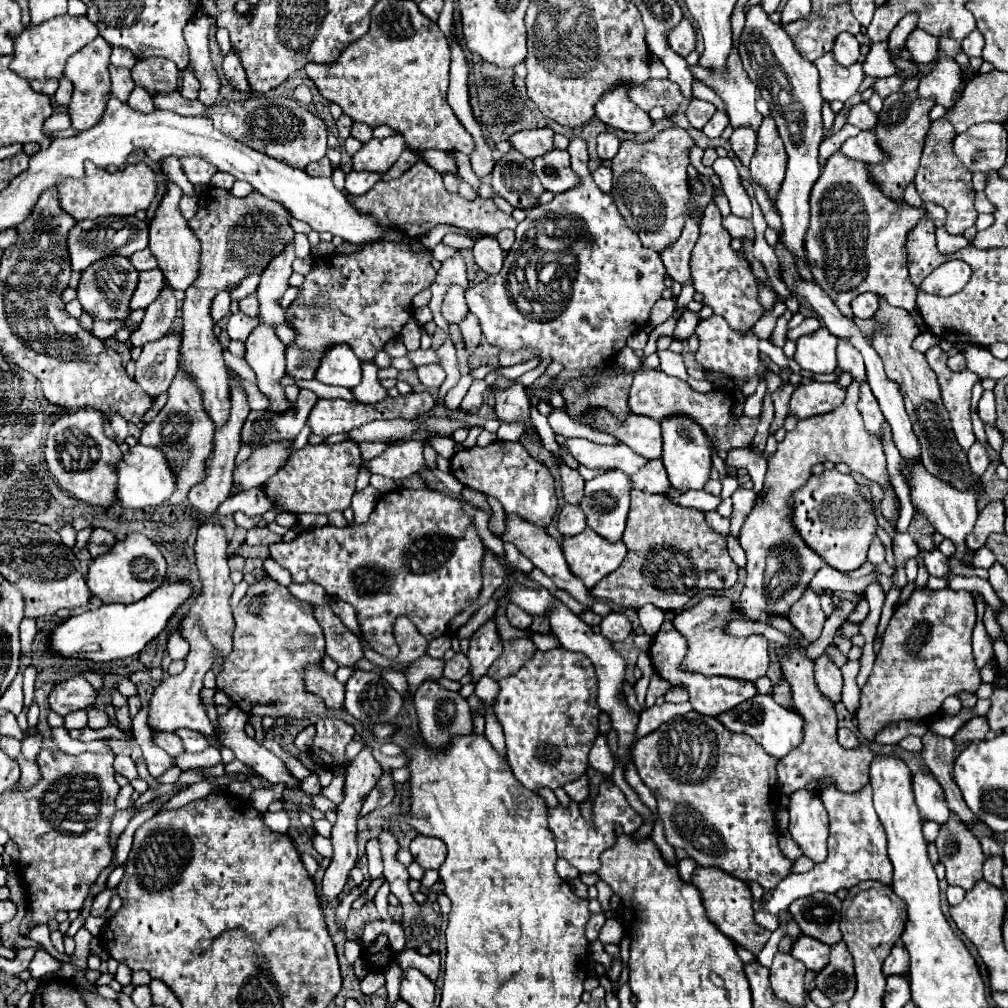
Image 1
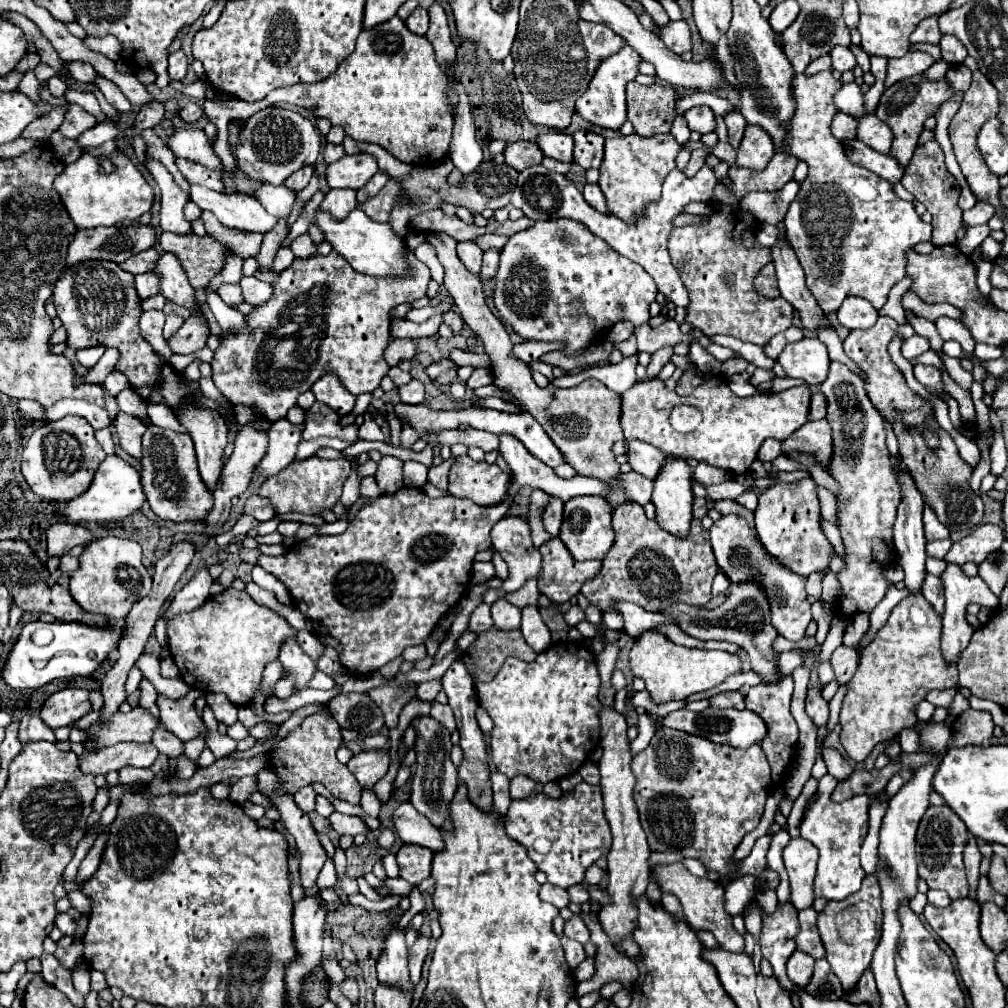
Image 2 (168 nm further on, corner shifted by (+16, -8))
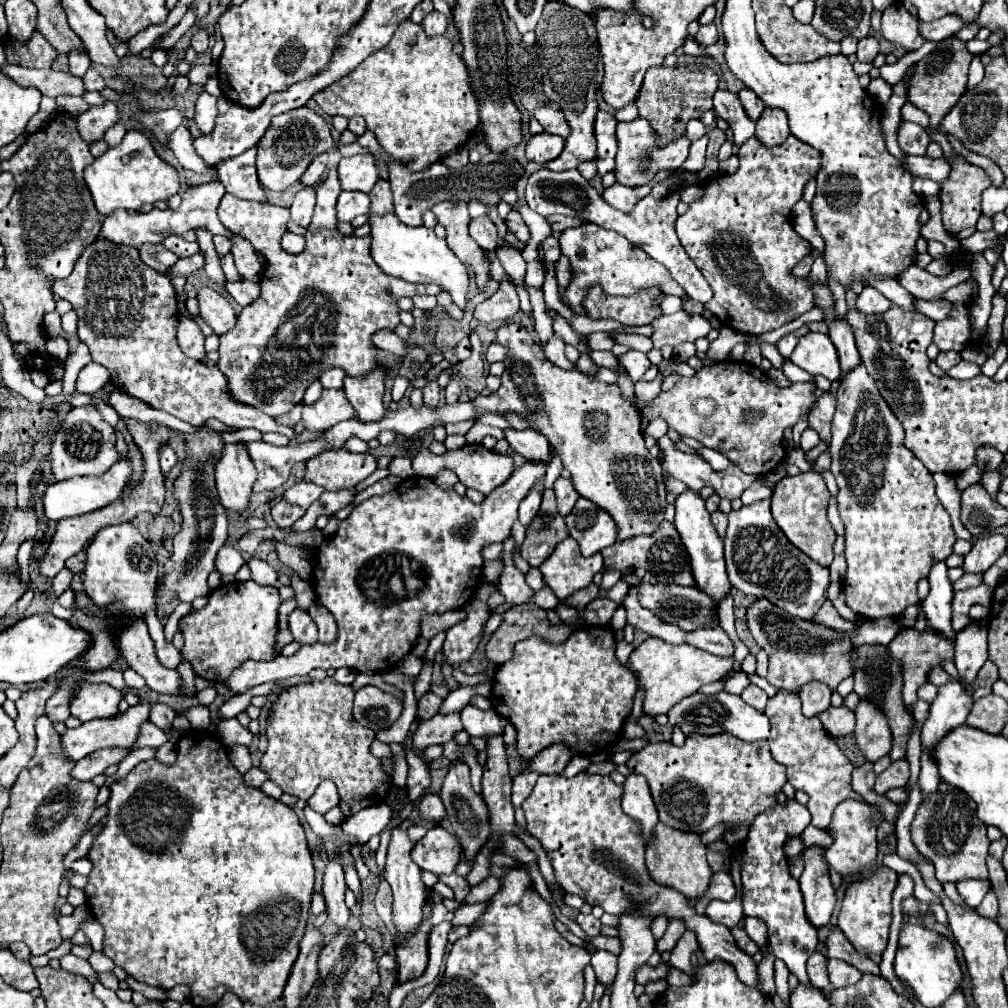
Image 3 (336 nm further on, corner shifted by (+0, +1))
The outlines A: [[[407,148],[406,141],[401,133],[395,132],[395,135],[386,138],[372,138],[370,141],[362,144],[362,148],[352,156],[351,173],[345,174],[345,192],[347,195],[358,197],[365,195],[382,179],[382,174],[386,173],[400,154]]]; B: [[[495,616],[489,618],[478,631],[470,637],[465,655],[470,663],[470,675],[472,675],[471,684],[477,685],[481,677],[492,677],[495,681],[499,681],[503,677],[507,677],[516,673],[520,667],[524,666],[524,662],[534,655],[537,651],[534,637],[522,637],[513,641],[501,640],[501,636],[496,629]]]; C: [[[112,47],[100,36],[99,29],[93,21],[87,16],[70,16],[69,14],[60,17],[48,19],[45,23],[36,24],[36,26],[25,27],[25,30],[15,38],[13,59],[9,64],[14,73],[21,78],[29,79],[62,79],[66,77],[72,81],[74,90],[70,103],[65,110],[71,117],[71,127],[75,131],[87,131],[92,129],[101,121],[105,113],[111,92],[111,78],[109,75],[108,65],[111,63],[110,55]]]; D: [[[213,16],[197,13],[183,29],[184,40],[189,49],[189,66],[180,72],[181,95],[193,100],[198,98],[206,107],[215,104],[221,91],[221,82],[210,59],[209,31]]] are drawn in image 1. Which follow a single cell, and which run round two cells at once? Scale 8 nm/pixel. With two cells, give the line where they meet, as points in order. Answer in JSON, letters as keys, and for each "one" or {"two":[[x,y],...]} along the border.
{"A":{"two":[[353,170],[379,172],[381,174]]},"B":{"two":[[501,640],[502,653],[488,667],[488,673]]},"C":{"two":[[99,36],[87,42],[67,60],[64,65],[64,76]]},"D":{"two":[[190,65],[199,83],[198,97]]}}

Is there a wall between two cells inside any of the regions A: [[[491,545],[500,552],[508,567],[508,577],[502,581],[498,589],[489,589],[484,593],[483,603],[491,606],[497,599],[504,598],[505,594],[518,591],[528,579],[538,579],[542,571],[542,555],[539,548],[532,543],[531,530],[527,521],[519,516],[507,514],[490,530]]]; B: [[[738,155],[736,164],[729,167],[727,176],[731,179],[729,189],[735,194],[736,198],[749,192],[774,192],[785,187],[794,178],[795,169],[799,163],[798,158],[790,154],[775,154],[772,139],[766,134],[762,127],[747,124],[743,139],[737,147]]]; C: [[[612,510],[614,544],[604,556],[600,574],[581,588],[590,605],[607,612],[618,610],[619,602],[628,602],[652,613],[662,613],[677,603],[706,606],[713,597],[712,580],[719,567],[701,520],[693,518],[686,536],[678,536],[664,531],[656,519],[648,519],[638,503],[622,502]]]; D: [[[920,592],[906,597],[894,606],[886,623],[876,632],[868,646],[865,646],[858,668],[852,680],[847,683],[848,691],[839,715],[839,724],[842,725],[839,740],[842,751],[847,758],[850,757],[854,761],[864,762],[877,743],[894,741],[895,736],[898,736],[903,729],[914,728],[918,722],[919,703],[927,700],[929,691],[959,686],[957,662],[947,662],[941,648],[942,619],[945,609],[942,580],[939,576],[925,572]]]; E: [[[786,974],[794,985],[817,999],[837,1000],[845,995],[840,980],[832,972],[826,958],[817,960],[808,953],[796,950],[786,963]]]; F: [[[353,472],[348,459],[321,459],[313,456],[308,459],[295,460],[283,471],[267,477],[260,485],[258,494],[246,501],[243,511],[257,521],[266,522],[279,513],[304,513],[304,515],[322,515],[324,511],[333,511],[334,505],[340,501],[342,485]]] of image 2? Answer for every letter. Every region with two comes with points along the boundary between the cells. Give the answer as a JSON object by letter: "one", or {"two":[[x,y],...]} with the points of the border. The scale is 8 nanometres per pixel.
{"A":"one","B":{"two":[[774,153],[762,170],[745,169],[735,164]]},"C":"one","D":{"two":[[921,593],[931,606],[942,614]]},"E":{"two":[[817,960],[814,963],[814,968],[808,982],[802,987]]},"F":{"two":[[256,494],[264,497],[276,514]]}}

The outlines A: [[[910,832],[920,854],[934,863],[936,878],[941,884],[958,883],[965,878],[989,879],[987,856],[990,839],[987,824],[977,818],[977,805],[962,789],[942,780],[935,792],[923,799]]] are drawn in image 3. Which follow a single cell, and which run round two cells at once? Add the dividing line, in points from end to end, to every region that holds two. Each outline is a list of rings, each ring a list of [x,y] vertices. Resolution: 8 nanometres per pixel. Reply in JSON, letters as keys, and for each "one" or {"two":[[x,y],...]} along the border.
{"A":"one"}

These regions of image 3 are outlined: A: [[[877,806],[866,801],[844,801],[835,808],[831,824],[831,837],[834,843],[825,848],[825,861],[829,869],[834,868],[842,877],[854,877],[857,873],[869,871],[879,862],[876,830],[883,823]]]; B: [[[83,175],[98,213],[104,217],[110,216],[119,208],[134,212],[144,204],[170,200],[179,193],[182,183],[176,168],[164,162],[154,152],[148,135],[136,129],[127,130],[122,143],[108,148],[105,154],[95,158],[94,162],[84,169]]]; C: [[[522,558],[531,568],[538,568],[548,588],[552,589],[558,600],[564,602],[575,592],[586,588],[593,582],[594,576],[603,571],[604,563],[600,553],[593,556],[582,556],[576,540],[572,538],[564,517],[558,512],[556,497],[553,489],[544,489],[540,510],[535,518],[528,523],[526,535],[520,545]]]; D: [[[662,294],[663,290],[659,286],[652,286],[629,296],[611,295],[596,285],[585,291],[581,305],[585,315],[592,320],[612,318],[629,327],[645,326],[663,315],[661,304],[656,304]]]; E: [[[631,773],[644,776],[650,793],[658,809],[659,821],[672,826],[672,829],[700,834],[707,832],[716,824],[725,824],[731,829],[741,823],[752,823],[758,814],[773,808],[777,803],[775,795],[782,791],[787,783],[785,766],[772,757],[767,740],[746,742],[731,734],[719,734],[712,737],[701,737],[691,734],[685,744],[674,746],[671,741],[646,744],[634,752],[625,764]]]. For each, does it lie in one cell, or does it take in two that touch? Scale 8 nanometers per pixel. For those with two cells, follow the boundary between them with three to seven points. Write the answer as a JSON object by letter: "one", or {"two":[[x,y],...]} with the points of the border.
{"A":"one","B":"one","C":{"two":[[568,534],[552,551],[537,567]]},"D":"one","E":"one"}

